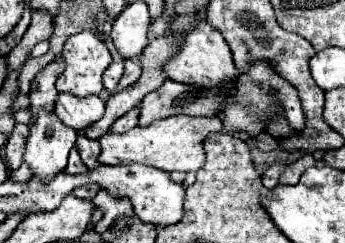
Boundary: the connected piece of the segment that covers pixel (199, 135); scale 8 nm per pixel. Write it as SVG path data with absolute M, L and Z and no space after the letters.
M169 116L163 120L151 122L147 128L131 128L125 134L105 134L99 138L101 144L101 154L99 162L117 166L117 164L143 164L143 166L153 166L165 172L197 172L203 166L205 152L203 152L203 140L207 138L209 132L221 132L223 124L221 120L215 118L193 118L193 116Z

